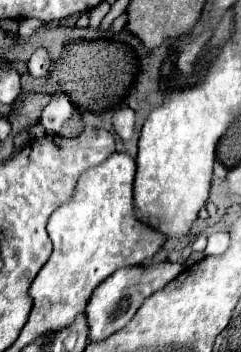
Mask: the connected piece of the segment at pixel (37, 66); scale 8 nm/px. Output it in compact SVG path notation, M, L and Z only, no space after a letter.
M37 50L37 52L31 56L31 60L27 62L27 68L29 68L29 74L31 74L33 78L45 76L45 74L49 72L49 68L51 68L51 60L49 60L47 52L45 52L45 50Z

